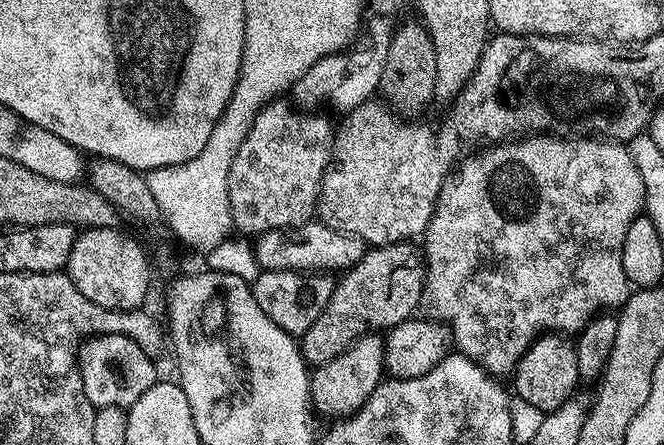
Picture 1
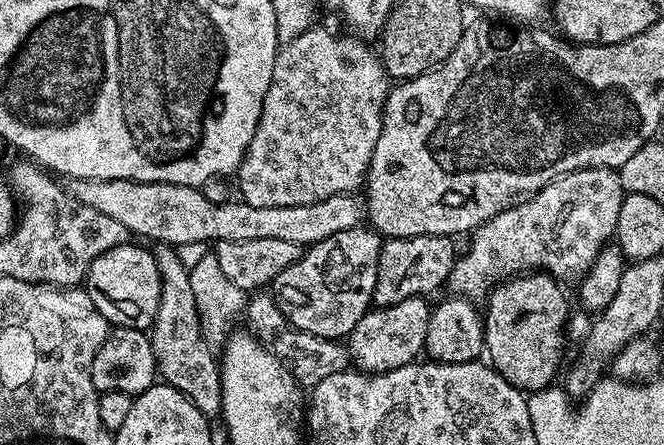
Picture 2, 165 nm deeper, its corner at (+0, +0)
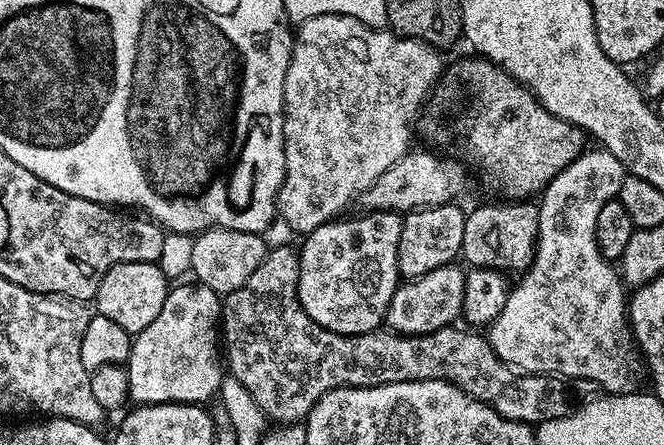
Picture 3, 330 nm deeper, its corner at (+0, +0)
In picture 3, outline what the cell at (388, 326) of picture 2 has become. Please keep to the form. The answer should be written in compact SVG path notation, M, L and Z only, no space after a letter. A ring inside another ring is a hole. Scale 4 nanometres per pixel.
M455 263L438 266L438 270L430 270L430 274L422 274L417 280L401 283L394 298L390 298L387 327L402 336L421 336L455 325L464 309L465 273L463 267L456 267Z

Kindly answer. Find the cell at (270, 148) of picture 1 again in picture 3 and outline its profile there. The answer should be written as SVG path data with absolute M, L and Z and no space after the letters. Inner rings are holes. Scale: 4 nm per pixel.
M322 14L318 18L310 18L298 25L292 41L290 66L286 66L286 86L284 87L284 153L286 154L286 174L276 199L276 211L281 221L284 219L294 231L300 232L299 234L307 234L318 226L337 219L343 213L340 211L351 200L353 203L365 190L370 186L374 186L374 182L378 182L378 178L382 178L382 174L386 174L386 170L390 170L390 166L394 166L394 162L398 162L398 158L402 158L409 152L411 144L408 143L412 140L412 123L415 120L417 123L426 101L431 97L442 75L440 56L441 53L437 49L433 48L430 44L423 44L421 40L412 40L408 36L397 36L391 30L371 28L362 22L358 22L358 18L350 18L349 16Z

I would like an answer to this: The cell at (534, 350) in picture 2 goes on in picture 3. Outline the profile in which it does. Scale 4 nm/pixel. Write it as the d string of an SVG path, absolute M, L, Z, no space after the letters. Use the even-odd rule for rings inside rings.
M528 200L503 203L480 204L465 215L466 230L462 230L460 256L465 260L463 263L472 268L494 268L520 274L532 265L532 255L536 252L540 206Z

